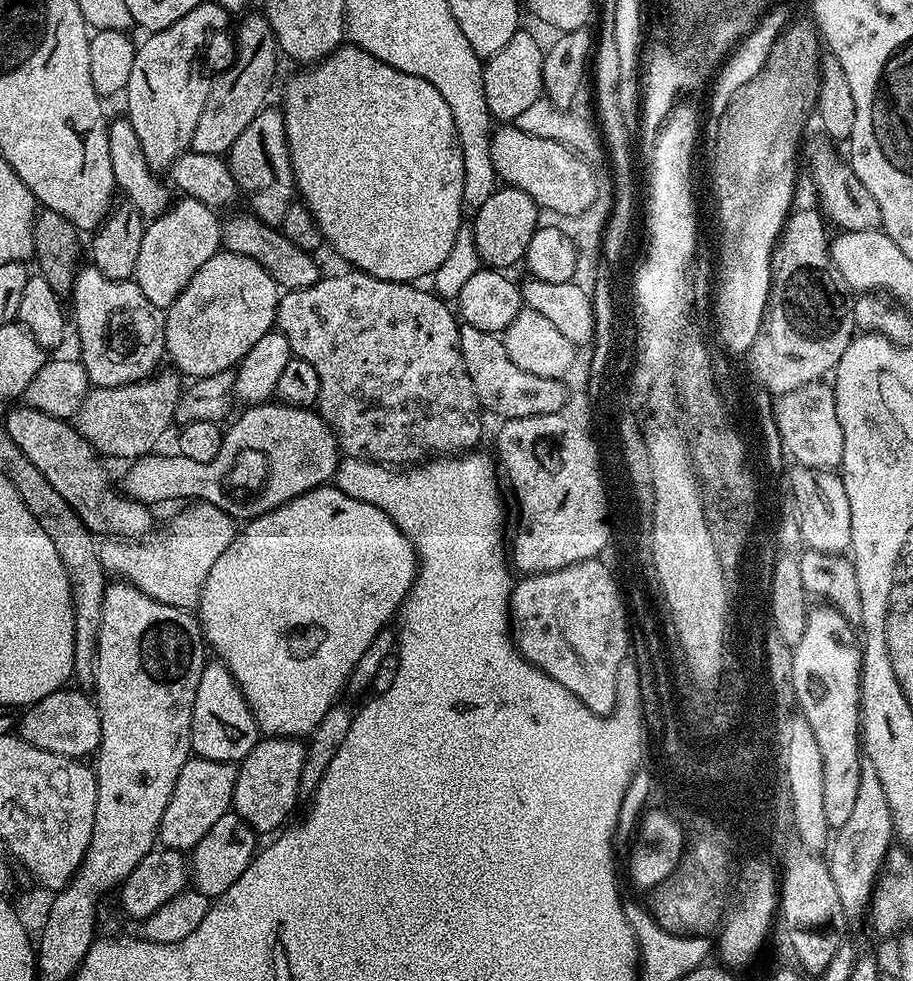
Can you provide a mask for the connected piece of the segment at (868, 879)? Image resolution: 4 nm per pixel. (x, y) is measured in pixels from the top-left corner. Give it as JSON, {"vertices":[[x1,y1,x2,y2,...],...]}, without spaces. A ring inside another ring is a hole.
{"vertices":[[866,758,861,759,858,774,858,795,854,797,854,807,850,818,841,828,835,829,827,849,826,863,830,870,830,878,834,878,834,887,838,890,838,902,842,902,842,910,849,921,865,915,868,905,872,902,872,891,876,879,880,876,880,868,884,865,884,855,894,844,894,829,892,827,892,811,886,802,886,790,882,790,882,781,878,779,878,770]]}

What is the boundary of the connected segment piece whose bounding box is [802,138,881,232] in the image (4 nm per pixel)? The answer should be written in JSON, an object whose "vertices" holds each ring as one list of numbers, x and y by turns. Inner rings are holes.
{"vertices":[[809,139,803,145,803,159,808,159,808,172,812,175,812,184,816,187,816,196,818,207,829,221,832,220,837,224,837,229,846,232,857,232,858,230,870,230,871,228,879,229,880,211,878,202,866,186,852,173,851,167,847,163,840,161,840,156,835,152,833,145,827,139,820,140]]}

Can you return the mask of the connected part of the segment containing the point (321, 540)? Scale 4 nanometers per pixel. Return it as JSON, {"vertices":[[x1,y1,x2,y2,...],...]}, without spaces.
{"vertices":[[321,486,294,498,288,504,278,506,261,516,255,516,247,521,237,531,230,546,219,555,209,574,206,575,205,584,201,588,198,605,198,619,200,631,207,647,217,652,219,659,227,664,234,682,242,690,246,702,256,719,256,726,264,736,287,736,289,738,304,738,315,730,326,712,337,703,336,695,345,691,348,676,354,670,358,658,366,651,366,646,374,642,374,638,383,628,393,623,394,617,400,611,412,584,416,580,416,547,398,530,396,523,386,513,378,510,370,502,362,502,358,498,350,498,342,489,335,486]]}

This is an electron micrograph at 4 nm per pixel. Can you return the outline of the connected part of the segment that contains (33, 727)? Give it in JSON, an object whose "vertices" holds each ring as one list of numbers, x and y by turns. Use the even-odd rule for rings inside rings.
{"vertices":[[65,686,29,705,17,719,16,734,21,740,48,753,62,754,72,759,93,755,101,742,101,718,95,701,80,692,81,689],[25,712,25,713,24,713]]}

